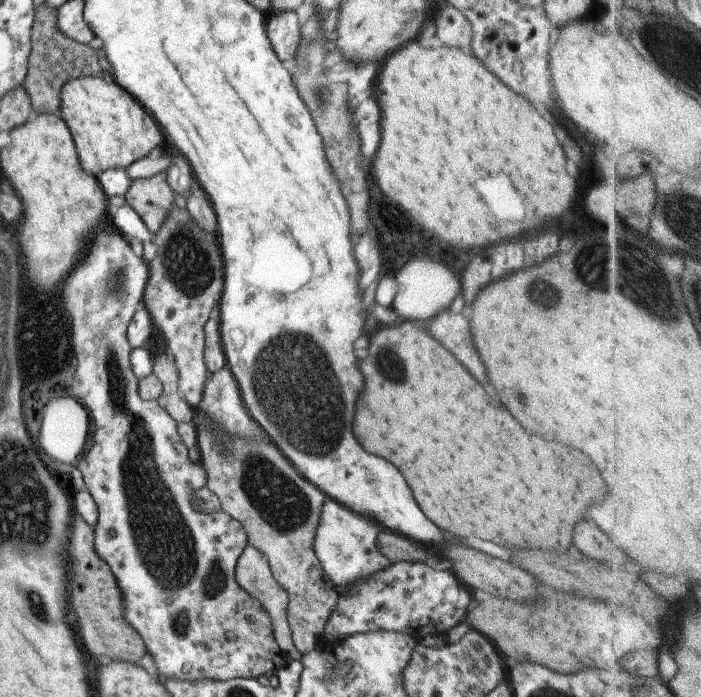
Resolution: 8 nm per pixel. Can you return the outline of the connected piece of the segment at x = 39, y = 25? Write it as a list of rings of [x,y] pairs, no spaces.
[[[42,2],[38,8],[35,8],[35,18],[31,30],[32,48],[23,86],[30,96],[34,113],[37,114],[59,114],[60,95],[66,82],[76,80],[80,76],[106,75],[100,68],[97,50],[88,44],[68,38],[64,32],[58,30],[56,12],[58,12],[58,8],[50,6],[46,2]]]

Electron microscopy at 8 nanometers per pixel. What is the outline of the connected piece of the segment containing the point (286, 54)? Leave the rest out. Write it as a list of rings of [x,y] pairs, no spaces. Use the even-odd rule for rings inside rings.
[[[295,12],[268,15],[267,30],[272,50],[282,63],[288,62],[298,52],[300,46],[301,23]]]

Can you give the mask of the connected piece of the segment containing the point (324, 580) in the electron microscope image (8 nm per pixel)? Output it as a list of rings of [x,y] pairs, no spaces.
[[[201,418],[196,426],[201,465],[208,476],[206,487],[218,497],[221,510],[244,526],[248,543],[266,555],[276,582],[287,592],[289,602],[286,620],[290,626],[294,646],[303,655],[315,651],[317,642],[320,642],[324,635],[326,622],[338,604],[334,584],[325,574],[313,547],[316,528],[320,522],[320,510],[328,498],[295,469],[262,429],[258,432],[258,438],[230,438],[226,434],[226,428],[214,428],[206,418]]]

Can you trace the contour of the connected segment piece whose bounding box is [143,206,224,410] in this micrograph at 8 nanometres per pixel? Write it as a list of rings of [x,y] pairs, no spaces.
[[[175,206],[172,212],[162,222],[160,230],[154,236],[154,244],[158,252],[153,260],[148,262],[148,282],[144,291],[143,301],[152,316],[153,324],[162,330],[166,341],[167,352],[180,374],[179,391],[188,402],[189,406],[197,410],[202,403],[203,390],[208,372],[205,362],[205,324],[210,320],[210,315],[222,294],[224,272],[222,272],[222,258],[218,248],[208,234],[190,218],[187,210],[180,210]]]

